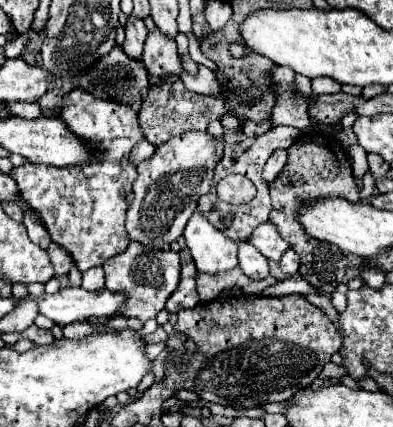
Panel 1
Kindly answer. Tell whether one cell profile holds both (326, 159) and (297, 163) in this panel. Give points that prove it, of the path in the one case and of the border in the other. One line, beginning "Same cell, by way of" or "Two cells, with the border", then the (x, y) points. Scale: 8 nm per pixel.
Same cell, by way of (319, 168)

